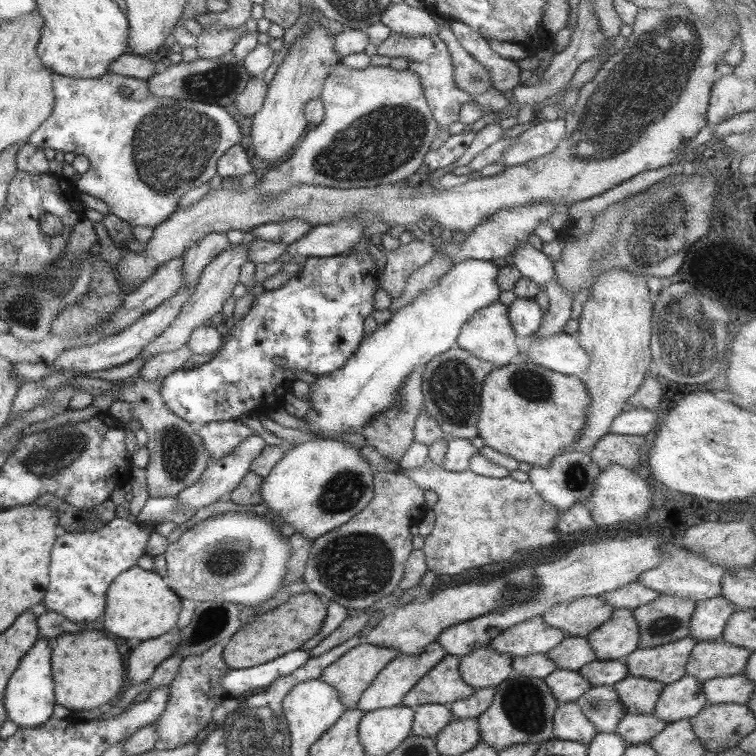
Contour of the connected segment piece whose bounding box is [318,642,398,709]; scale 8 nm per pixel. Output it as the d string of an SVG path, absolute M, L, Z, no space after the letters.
M362 642L360 645L344 652L338 659L335 659L329 666L326 666L319 674L319 680L325 684L332 686L337 691L339 702L343 705L344 709L355 709L357 701L365 687L373 682L373 679L379 671L393 658L397 656L397 650L389 649L387 647L380 647L370 645Z

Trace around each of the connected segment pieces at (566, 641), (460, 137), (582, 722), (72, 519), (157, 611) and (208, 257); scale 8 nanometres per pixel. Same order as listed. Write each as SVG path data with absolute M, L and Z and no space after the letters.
M585 637L565 638L544 654L557 669L578 671L581 666L595 659Z
M468 128L461 133L449 135L441 147L436 150L428 150L425 153L423 163L429 171L433 171L455 162L467 150L475 135L476 133Z
M574 702L559 704L552 718L555 739L580 742L587 746L595 734L595 727L583 716Z
M41 494L33 503L35 506L55 510L59 518L59 526L65 530L65 533L99 530L103 524L115 518L115 505L111 499L87 510L77 510L67 502L63 502L61 498L55 498L53 494Z
M135 565L111 581L105 594L103 628L119 638L137 638L140 641L157 638L176 628L177 616L182 606L180 601L162 577L152 570L144 570Z
M209 232L201 240L183 251L183 286L189 288L196 284L201 271L217 254L230 246L225 232Z

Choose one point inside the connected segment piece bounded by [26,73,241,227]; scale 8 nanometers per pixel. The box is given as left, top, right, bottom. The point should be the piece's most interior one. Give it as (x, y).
(143, 152)

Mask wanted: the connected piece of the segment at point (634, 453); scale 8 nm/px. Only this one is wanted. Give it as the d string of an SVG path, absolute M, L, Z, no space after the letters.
M607 433L597 440L588 456L600 469L611 465L635 468L641 444L645 444L643 436Z

